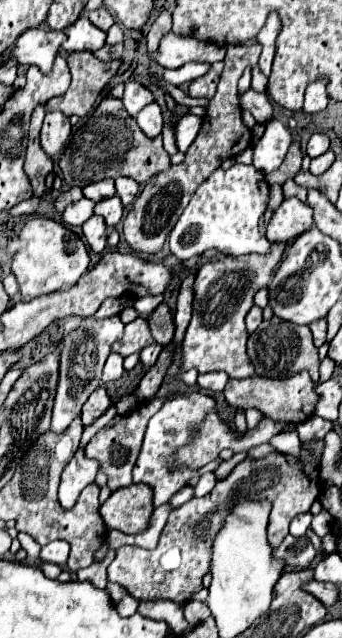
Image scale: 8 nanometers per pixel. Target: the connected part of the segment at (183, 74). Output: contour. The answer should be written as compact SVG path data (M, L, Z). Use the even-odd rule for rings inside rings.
M192 61L192 63L186 63L180 69L166 69L162 73L162 77L172 85L184 85L184 83L190 83L194 77L200 77L202 73L206 73L208 67L210 67L208 63L194 63Z

